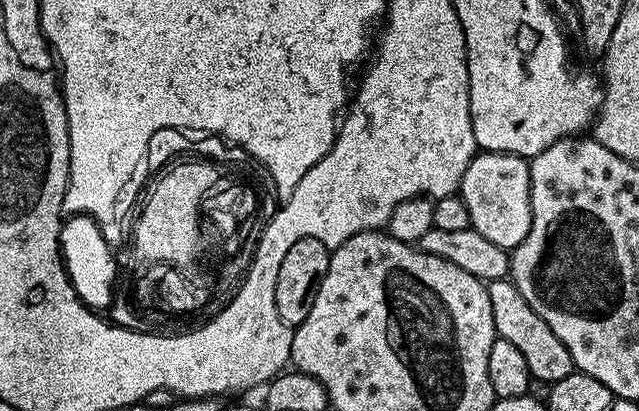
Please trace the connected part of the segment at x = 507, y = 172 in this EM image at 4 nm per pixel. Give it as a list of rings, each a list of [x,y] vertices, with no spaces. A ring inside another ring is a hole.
[[[477,153],[460,181],[459,196],[466,204],[472,221],[471,229],[482,232],[486,240],[509,252],[516,249],[532,223],[532,193],[530,192],[530,162],[516,154]]]

